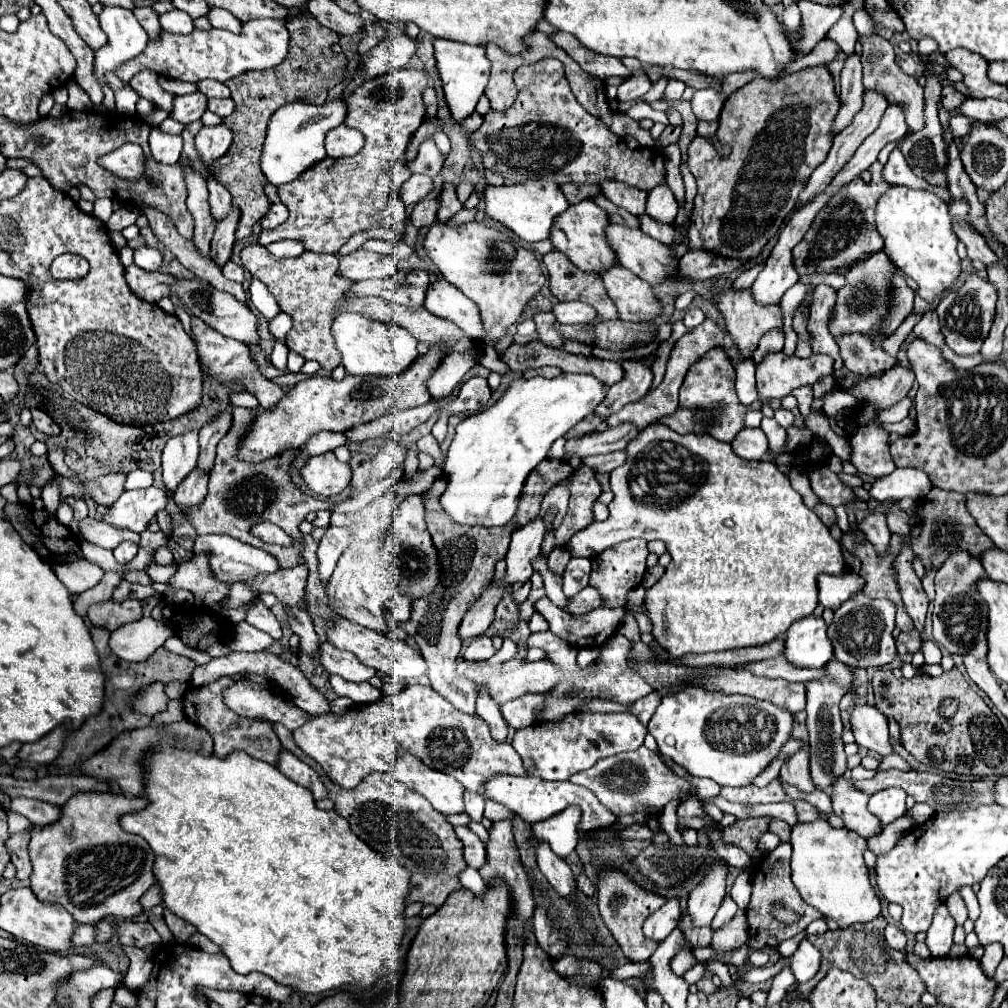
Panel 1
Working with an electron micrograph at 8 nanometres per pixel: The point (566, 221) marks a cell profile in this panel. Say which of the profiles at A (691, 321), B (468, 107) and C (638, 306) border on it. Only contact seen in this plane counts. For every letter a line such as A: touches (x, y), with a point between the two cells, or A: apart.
A: apart
B: apart
C: touches (608, 268)

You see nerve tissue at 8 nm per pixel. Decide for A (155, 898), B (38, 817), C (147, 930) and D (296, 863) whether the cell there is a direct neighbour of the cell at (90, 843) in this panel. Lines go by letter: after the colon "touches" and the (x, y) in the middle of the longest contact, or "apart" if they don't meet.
A: touches (147, 890)
B: touches (53, 822)
C: touches (125, 920)
D: touches (140, 835)

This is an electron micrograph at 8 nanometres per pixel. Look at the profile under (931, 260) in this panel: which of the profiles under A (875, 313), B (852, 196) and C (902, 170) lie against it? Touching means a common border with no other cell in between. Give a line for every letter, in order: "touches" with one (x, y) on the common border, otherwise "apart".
A: touches (889, 258)
B: touches (876, 219)
C: touches (920, 189)

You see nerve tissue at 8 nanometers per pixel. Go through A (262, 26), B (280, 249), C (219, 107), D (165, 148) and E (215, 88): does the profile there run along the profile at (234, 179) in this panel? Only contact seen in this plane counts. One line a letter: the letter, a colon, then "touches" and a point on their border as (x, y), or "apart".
A: touches (272, 67)
B: apart
C: touches (234, 107)
D: apart
E: touches (227, 87)

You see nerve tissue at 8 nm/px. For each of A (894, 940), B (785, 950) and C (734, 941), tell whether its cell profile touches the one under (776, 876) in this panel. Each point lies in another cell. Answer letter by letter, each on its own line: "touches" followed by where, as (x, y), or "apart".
A: apart
B: touches (790, 938)
C: touches (746, 926)

